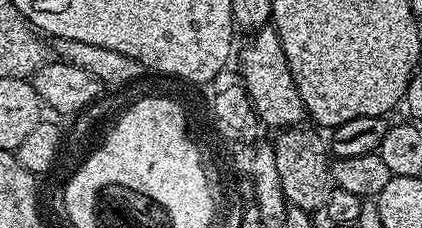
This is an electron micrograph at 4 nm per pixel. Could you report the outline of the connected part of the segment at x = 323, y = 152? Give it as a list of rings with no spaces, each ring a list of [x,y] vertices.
[[[308,124],[289,126],[275,135],[276,142],[271,143],[272,151],[278,160],[278,176],[282,180],[282,192],[289,207],[307,211],[323,211],[334,189],[330,169],[330,146],[320,134],[319,129]]]

